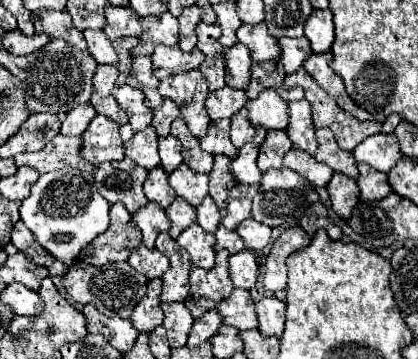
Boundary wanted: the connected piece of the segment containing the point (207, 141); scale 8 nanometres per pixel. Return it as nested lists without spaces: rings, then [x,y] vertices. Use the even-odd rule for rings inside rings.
[[[230,120],[210,122],[208,134],[200,138],[200,148],[210,154],[224,154],[228,158],[236,158],[238,150],[230,142]]]

